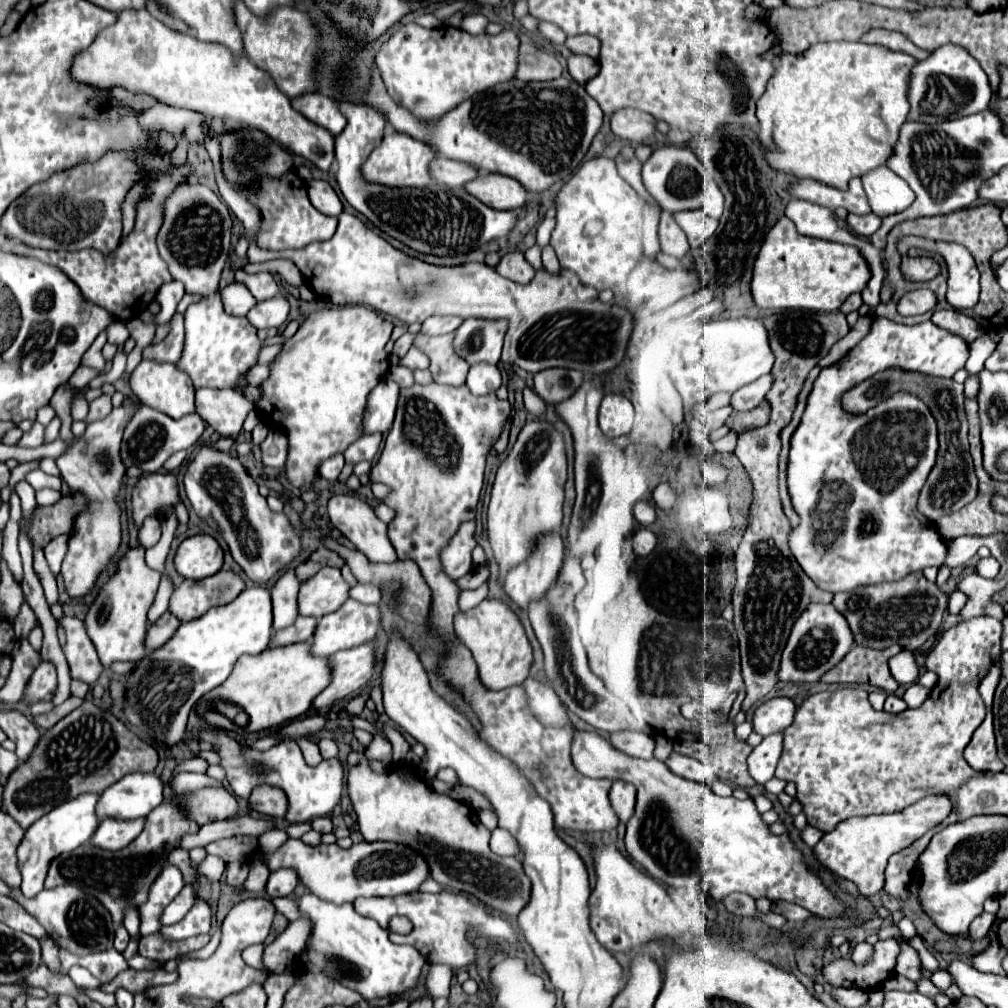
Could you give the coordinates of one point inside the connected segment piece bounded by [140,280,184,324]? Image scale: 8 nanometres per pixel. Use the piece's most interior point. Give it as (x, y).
(169, 295)

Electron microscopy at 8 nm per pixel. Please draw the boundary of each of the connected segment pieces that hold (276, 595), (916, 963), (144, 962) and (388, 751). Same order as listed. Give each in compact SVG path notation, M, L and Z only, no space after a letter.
M286 568L284 574L276 580L276 584L270 588L272 596L272 614L274 614L274 628L284 628L294 622L296 614L296 594L298 594L300 582L294 576L294 568Z
M902 944L896 972L906 976L908 980L914 980L914 982L922 980L922 962L918 960L918 952L914 948L910 948L908 944Z
M136 954L132 960L128 960L128 964L130 964L130 968L134 968L134 970L158 970L158 968L162 968L160 962L150 960L150 958L144 958L144 956L140 956L140 954Z
M374 736L370 746L366 746L364 756L368 760L378 760L378 762L392 762L392 746L384 736Z

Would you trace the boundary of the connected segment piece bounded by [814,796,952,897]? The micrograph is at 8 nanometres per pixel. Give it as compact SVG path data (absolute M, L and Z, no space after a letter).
M926 796L906 810L894 814L848 818L840 822L840 826L836 826L832 832L822 836L822 840L814 846L814 858L828 872L855 883L862 895L872 896L884 887L884 866L888 862L888 854L900 852L902 848L910 846L940 820L944 820L950 814L950 808L952 806L946 796Z

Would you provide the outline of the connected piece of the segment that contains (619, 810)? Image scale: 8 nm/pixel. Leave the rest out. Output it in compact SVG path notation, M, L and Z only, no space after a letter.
M614 782L610 788L610 804L618 816L620 822L628 822L634 814L634 802L636 802L636 788L626 782Z

